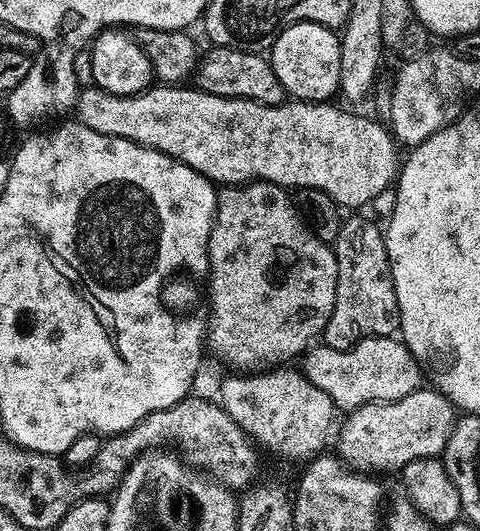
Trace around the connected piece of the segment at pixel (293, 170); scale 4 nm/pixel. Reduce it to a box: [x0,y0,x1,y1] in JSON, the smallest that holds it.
[74,85,402,209]

